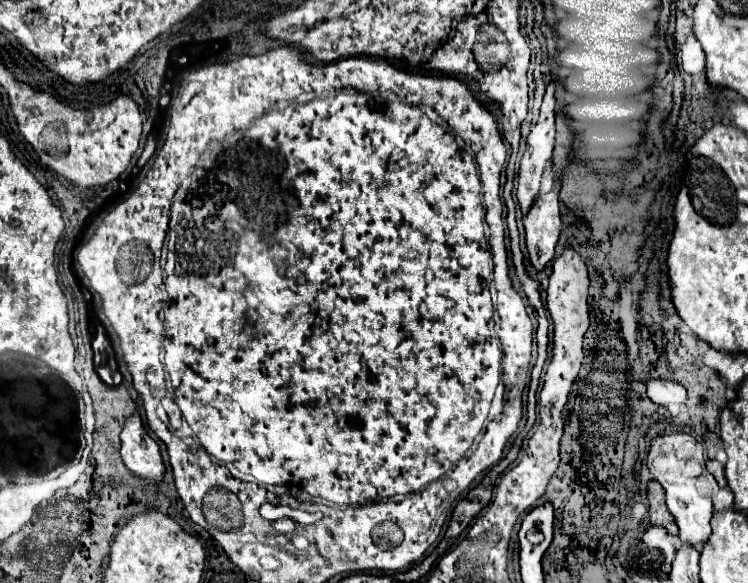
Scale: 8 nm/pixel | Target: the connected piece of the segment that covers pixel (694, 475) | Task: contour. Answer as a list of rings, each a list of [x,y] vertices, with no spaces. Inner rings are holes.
[[[674,432],[666,436],[654,436],[648,452],[648,470],[662,484],[666,492],[666,506],[674,516],[680,528],[680,540],[690,542],[696,548],[710,536],[710,518],[712,518],[712,498],[718,492],[714,476],[706,470],[704,446],[686,432]]]

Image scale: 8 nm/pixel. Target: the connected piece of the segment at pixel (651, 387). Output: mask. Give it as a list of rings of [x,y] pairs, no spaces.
[[[648,380],[648,398],[658,406],[670,406],[670,404],[682,404],[686,400],[686,390],[674,380]]]

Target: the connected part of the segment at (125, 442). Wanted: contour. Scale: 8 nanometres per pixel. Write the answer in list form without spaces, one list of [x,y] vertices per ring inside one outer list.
[[[134,412],[130,418],[126,418],[120,440],[122,440],[120,454],[122,454],[122,460],[128,466],[128,470],[140,478],[158,482],[164,474],[160,448],[148,436],[146,426],[138,412]]]

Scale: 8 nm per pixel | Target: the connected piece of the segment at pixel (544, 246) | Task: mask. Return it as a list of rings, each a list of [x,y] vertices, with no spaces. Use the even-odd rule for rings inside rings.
[[[554,180],[554,186],[548,194],[538,194],[532,202],[532,210],[524,216],[526,228],[526,248],[534,268],[542,270],[554,258],[554,246],[560,236],[560,200],[558,200],[560,180]]]

